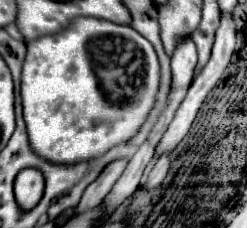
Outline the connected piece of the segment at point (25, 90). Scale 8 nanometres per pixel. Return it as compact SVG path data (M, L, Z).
M78 18L66 30L62 30L58 34L42 36L28 44L28 58L24 60L24 70L22 70L22 104L26 100L26 128L28 128L28 140L32 144L32 150L36 150L38 156L44 156L44 160L52 160L54 164L80 164L80 162L94 160L96 156L104 156L104 152L108 152L110 148L114 148L118 144L132 140L132 136L136 136L140 132L142 124L146 122L150 110L156 104L158 88L160 88L160 62L158 62L156 50L152 48L152 44L148 44L148 40L144 36L140 36L134 28L118 26L108 20Z

